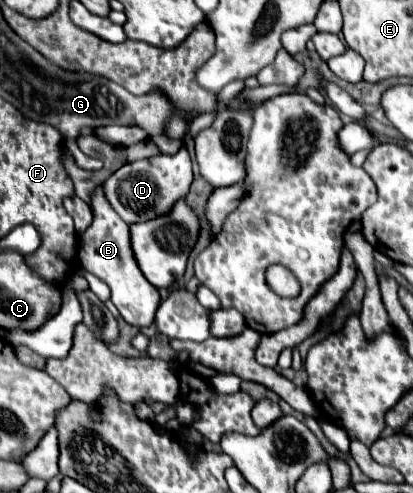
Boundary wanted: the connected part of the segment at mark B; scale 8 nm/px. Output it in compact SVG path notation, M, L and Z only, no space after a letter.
M97 186L95 194L91 194L91 210L93 210L93 222L79 240L79 260L87 272L95 274L111 288L111 302L115 304L115 308L119 310L121 318L127 324L139 328L149 326L155 320L161 296L157 288L145 280L133 258L129 226L115 214L115 210L111 210L111 204L103 194L103 186Z

